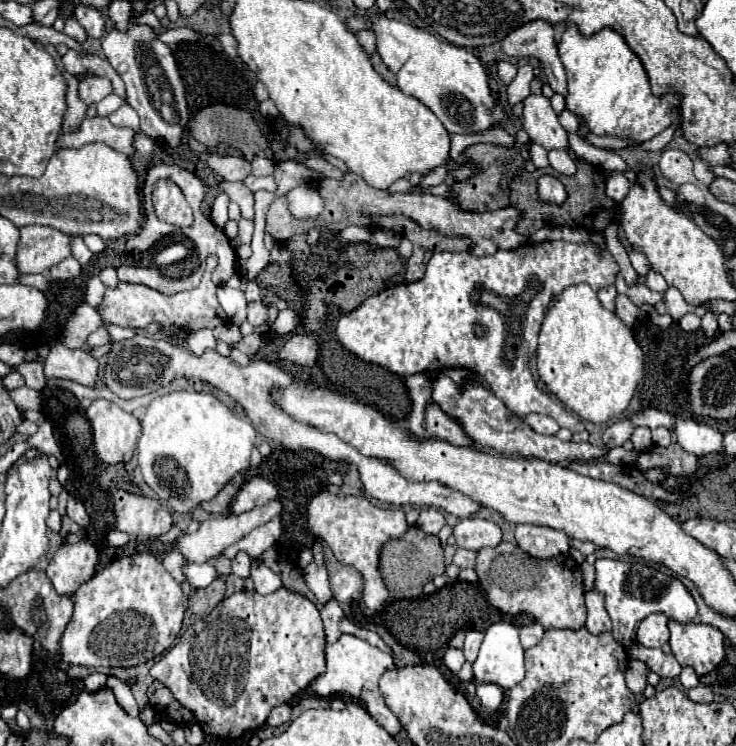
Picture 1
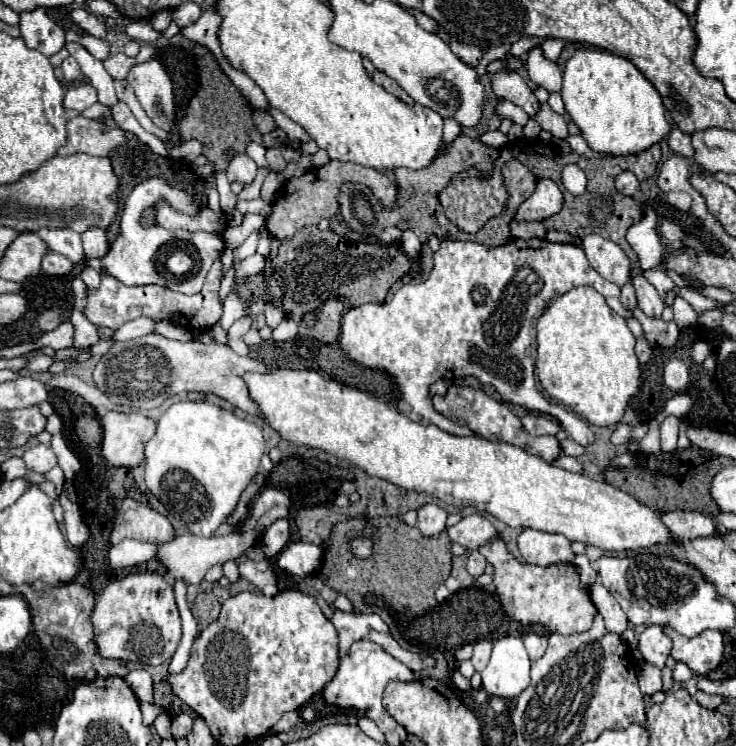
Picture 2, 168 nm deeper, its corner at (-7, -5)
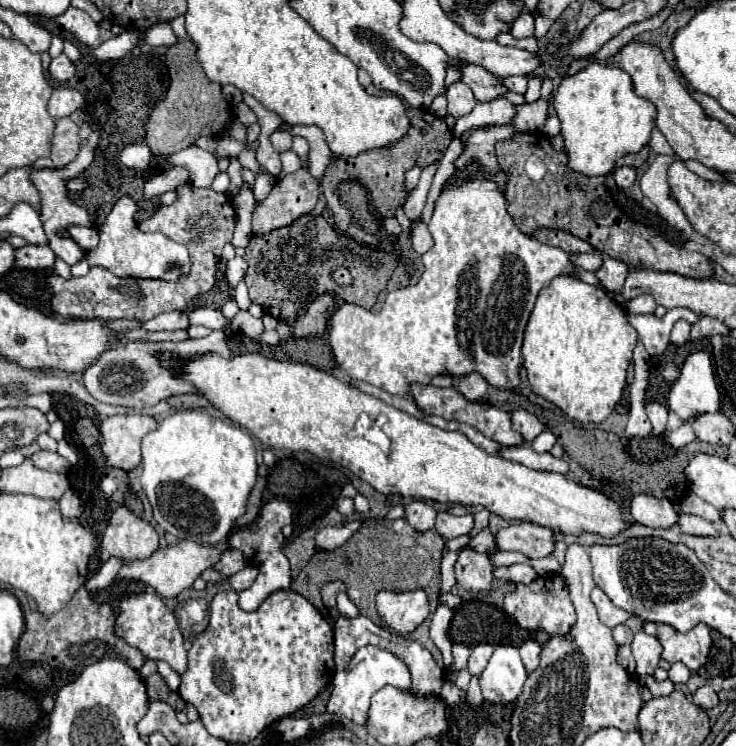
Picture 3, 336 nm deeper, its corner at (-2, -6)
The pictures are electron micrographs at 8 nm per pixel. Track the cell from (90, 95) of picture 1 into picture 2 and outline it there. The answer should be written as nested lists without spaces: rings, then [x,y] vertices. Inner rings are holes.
[[[80,84],[80,86],[68,88],[68,92],[64,96],[64,106],[72,108],[76,112],[82,112],[84,108],[92,106],[96,100],[98,100],[96,88],[90,86],[90,84]]]

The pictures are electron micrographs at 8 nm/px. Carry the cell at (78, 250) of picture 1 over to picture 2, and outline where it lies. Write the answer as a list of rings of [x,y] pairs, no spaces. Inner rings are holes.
[[[44,228],[44,230],[38,230],[38,234],[44,238],[44,242],[48,242],[50,250],[64,254],[74,264],[84,262],[86,254],[84,254],[84,248],[82,248],[82,238],[74,230],[68,230],[68,228],[48,230],[48,228]]]

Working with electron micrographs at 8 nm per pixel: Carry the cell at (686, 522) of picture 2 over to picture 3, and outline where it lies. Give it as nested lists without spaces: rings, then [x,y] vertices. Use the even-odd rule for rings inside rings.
[[[639,493],[631,499],[629,511],[637,523],[643,523],[647,527],[671,527],[677,523],[677,511],[667,499],[657,499],[653,495]]]

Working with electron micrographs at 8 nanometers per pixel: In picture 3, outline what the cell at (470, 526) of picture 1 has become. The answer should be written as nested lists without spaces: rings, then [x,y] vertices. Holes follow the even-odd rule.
[[[439,511],[437,519],[435,519],[435,531],[443,537],[443,539],[453,539],[459,535],[467,535],[473,529],[473,515],[467,513],[463,517],[451,515],[447,511]]]

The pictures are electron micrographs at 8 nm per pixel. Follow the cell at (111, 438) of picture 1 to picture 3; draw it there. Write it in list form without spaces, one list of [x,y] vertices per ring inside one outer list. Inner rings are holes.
[[[127,413],[107,417],[101,423],[101,449],[111,467],[131,471],[141,463],[141,439],[157,427],[149,415]]]

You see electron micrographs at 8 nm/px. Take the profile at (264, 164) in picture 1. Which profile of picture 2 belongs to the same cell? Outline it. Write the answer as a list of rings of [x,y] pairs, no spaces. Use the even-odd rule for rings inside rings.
[[[248,144],[246,148],[246,154],[258,164],[258,168],[264,168],[264,170],[270,170],[268,166],[268,160],[266,160],[266,148],[260,146],[260,144]]]

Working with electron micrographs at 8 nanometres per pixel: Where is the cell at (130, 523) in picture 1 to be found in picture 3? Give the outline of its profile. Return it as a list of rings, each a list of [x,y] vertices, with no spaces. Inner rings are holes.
[[[119,507],[111,515],[101,537],[101,561],[117,557],[123,563],[131,563],[135,559],[147,559],[157,551],[157,547],[157,531],[127,507]]]

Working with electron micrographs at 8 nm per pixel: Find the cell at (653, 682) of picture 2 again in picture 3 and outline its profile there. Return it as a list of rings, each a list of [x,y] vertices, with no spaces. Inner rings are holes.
[[[647,677],[647,679],[641,679],[639,683],[641,683],[641,685],[645,685],[645,687],[649,687],[649,691],[651,691],[651,695],[653,695],[653,697],[671,695],[671,693],[673,693],[673,689],[675,689],[675,685],[673,685],[673,681],[671,681],[671,679],[655,681],[653,677]]]

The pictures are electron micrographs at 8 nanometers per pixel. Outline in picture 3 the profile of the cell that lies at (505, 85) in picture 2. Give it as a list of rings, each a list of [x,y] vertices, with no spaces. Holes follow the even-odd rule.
[[[461,61],[459,71],[461,71],[461,81],[471,87],[471,91],[479,103],[491,101],[499,95],[505,95],[505,91],[507,91],[505,87],[499,87],[499,77],[495,77],[493,73],[487,73],[479,65]]]

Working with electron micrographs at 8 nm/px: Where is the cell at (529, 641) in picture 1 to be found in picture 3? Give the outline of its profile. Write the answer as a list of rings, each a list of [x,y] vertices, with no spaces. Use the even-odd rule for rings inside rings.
[[[527,641],[523,643],[521,647],[521,659],[523,659],[523,665],[525,669],[531,673],[539,667],[539,653],[541,653],[541,645],[537,641]]]

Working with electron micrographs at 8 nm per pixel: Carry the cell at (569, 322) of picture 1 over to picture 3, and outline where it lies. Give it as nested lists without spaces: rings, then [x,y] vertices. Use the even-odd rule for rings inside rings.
[[[559,275],[539,291],[525,327],[521,355],[533,393],[557,405],[571,419],[601,423],[623,395],[635,345],[637,331],[619,303],[595,285]]]

